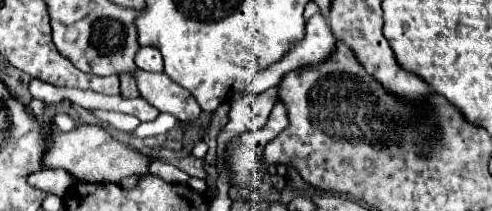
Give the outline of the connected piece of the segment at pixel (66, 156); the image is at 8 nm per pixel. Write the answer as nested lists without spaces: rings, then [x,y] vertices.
[[[85,124],[71,132],[55,132],[49,138],[49,148],[43,162],[49,168],[69,170],[87,182],[119,182],[121,178],[131,174],[147,174],[149,168],[149,158],[117,142],[97,124]]]

